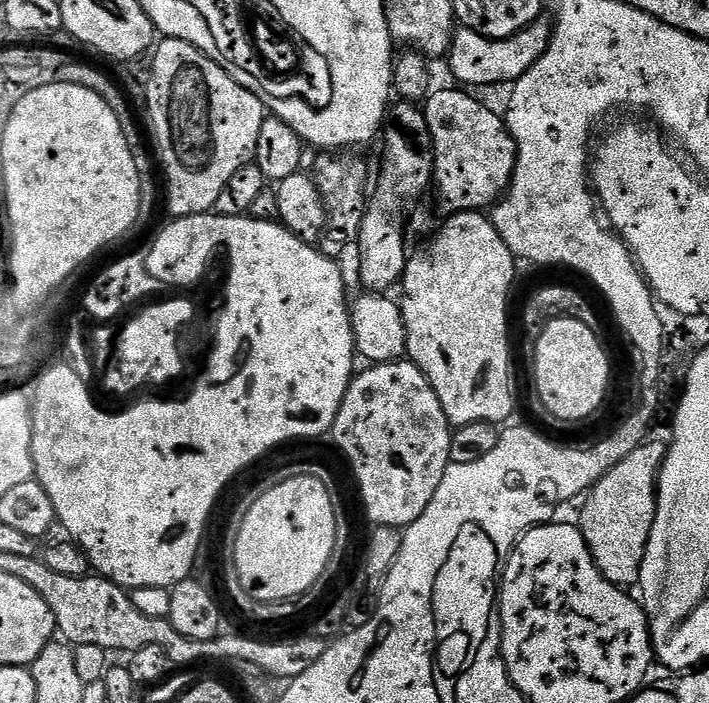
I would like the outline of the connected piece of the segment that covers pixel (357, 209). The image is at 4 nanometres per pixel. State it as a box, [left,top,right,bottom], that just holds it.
[310,150,370,248]

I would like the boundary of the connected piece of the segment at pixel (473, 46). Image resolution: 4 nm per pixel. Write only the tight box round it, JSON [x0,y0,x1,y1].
[446,18,554,89]

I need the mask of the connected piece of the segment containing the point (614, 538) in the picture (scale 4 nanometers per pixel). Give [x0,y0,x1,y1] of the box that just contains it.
[578,439,665,586]

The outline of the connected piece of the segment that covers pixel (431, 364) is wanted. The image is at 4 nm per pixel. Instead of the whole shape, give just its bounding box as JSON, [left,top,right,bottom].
[402,210,518,428]

